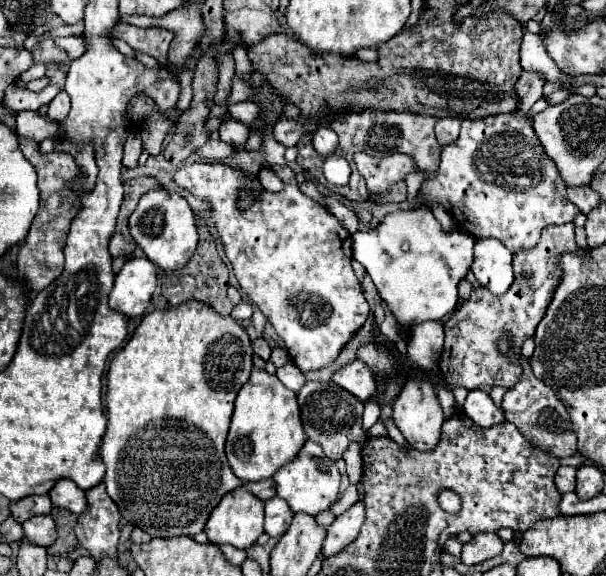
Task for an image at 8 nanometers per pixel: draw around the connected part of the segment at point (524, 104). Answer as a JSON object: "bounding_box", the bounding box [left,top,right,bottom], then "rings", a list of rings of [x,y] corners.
{"bounding_box":[516,72,544,114],"rings":[[[522,72],[522,76],[518,78],[518,84],[516,84],[516,96],[520,100],[520,106],[518,110],[528,114],[530,108],[534,106],[534,102],[538,98],[542,98],[542,86],[544,86],[544,80],[542,76],[538,74],[528,74],[528,72]]]}

